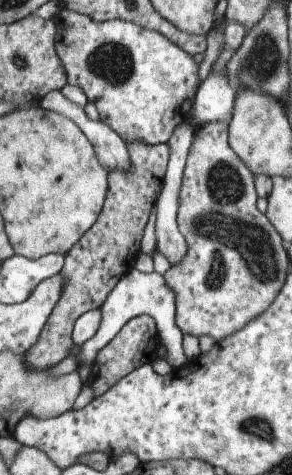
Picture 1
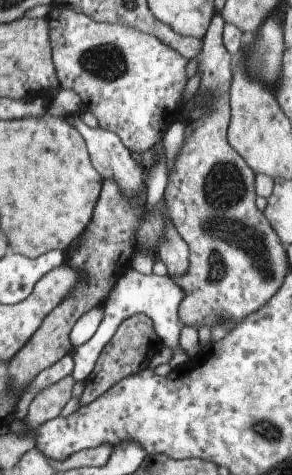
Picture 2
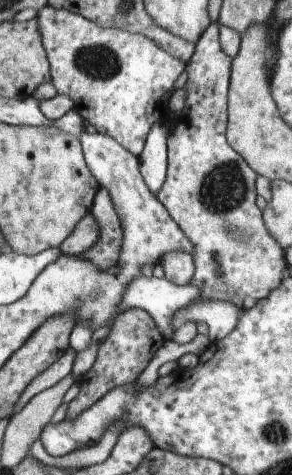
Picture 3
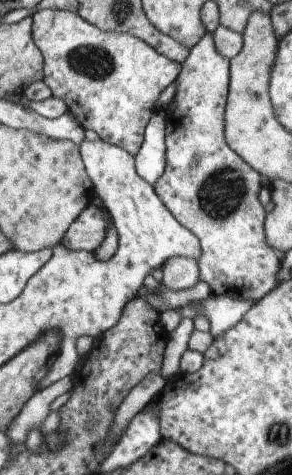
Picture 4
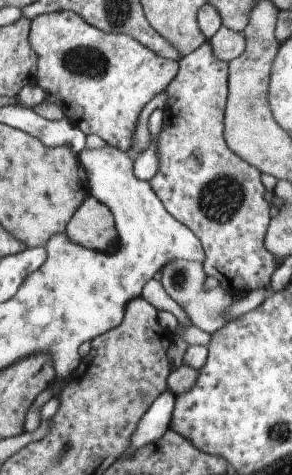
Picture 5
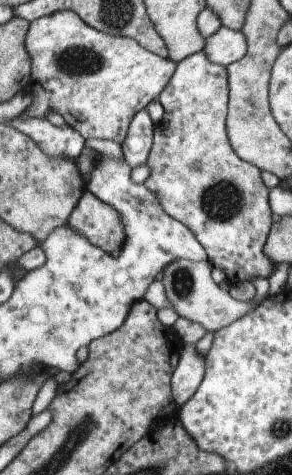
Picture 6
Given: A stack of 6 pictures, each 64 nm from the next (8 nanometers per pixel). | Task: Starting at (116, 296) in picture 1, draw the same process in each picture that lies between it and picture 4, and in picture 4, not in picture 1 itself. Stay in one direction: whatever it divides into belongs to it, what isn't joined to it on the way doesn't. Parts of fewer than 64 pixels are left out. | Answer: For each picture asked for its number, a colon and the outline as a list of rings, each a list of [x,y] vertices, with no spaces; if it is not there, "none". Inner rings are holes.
2: [[[129,268],[119,280],[117,284],[113,286],[113,290],[109,292],[107,300],[101,304],[103,306],[103,318],[99,322],[99,328],[95,330],[95,334],[83,344],[83,346],[77,346],[73,348],[71,356],[73,356],[73,362],[75,362],[75,368],[73,368],[73,378],[77,382],[85,382],[89,378],[89,374],[93,372],[93,366],[103,350],[103,346],[107,346],[107,342],[111,342],[111,338],[117,334],[117,328],[121,322],[125,322],[127,318],[133,318],[133,316],[139,316],[139,314],[145,314],[153,320],[153,328],[159,336],[159,340],[171,350],[171,360],[167,362],[171,366],[171,370],[179,370],[185,362],[189,362],[187,354],[181,350],[179,346],[179,332],[181,332],[181,322],[179,322],[179,302],[183,298],[183,292],[181,288],[175,286],[175,282],[169,278],[169,276],[155,276],[155,274],[139,274],[135,272],[133,268]]]
3: [[[139,274],[137,278],[133,278],[133,280],[125,286],[123,298],[121,298],[121,302],[117,304],[117,314],[91,334],[91,342],[89,342],[89,346],[87,346],[85,350],[81,350],[81,352],[75,354],[73,370],[71,370],[71,376],[75,378],[75,382],[81,380],[87,372],[91,372],[91,366],[95,364],[95,358],[97,358],[97,352],[99,352],[99,344],[105,342],[105,338],[109,336],[111,326],[115,324],[115,320],[119,318],[119,314],[123,314],[123,312],[127,312],[127,310],[145,310],[145,312],[153,318],[153,322],[155,322],[159,334],[169,342],[169,340],[173,340],[173,332],[175,332],[175,326],[173,326],[173,316],[175,316],[175,312],[181,310],[181,308],[185,308],[189,302],[193,302],[193,300],[197,298],[197,294],[199,294],[199,288],[193,288],[193,286],[177,286],[177,284],[173,284],[173,282],[165,280],[165,278],[155,278],[155,276],[145,278],[145,276],[141,276],[141,274]]]
4: [[[159,282],[159,286],[153,288],[153,290],[141,286],[133,300],[145,302],[149,308],[153,308],[161,316],[163,312],[185,308],[191,302],[201,302],[207,296],[211,296],[211,290],[209,290],[207,282],[197,282],[193,288],[179,290],[179,292],[177,290],[169,290],[163,282]]]

